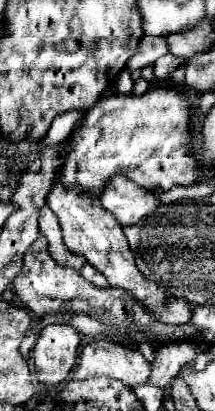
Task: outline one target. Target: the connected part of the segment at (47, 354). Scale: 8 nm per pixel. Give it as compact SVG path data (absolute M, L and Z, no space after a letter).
M48 325L32 349L34 371L46 387L62 383L76 365L80 337L70 325Z

